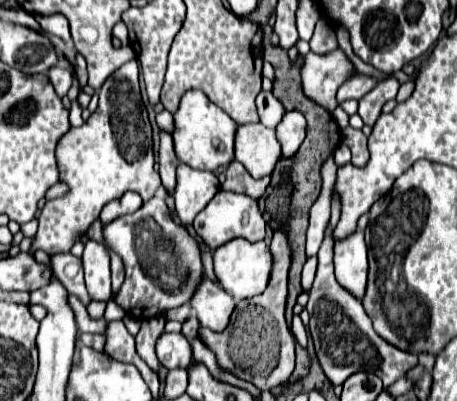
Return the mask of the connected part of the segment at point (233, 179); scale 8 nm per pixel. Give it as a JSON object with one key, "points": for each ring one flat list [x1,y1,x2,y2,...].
{"points":[[234,161,226,167,226,181,220,185,220,189,244,193,252,199,258,199,258,195,262,195,262,191,266,191,268,183,270,183,270,177,254,179,238,161]]}

